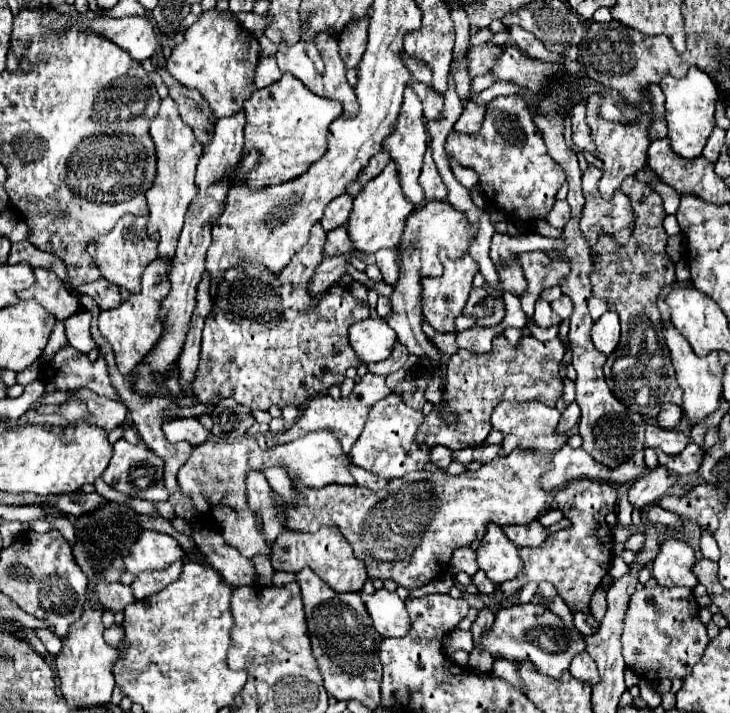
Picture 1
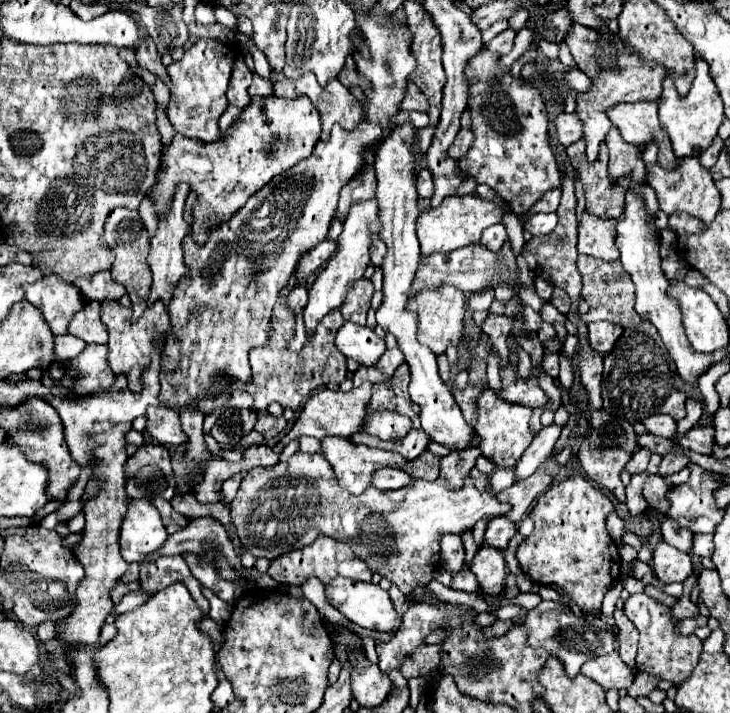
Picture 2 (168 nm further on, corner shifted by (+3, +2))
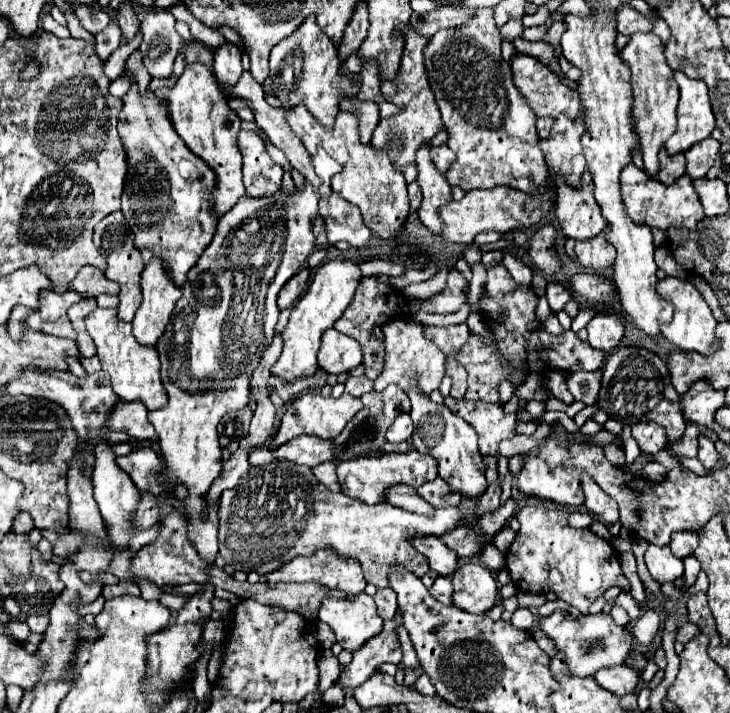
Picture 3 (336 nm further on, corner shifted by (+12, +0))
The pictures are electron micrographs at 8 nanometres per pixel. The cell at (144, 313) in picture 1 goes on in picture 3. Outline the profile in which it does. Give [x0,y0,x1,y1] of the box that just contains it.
[86,308,168,410]

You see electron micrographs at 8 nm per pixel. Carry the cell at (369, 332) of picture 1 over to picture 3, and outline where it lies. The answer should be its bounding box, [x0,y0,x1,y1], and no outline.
[318,330,362,374]

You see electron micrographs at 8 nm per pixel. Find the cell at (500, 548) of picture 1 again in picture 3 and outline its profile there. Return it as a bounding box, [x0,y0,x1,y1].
[452,562,498,614]

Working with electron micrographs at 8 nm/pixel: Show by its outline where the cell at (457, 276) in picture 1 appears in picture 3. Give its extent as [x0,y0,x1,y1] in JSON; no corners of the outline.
[374,320,444,396]

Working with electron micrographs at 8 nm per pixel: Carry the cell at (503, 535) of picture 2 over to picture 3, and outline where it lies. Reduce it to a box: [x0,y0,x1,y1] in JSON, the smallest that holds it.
[438,526,482,558]

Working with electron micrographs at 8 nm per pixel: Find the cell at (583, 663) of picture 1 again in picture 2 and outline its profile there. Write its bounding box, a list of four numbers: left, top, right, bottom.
[581,652,635,690]

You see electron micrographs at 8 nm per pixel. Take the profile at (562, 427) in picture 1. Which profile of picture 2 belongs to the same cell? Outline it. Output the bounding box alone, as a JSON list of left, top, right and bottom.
[515,424,563,480]

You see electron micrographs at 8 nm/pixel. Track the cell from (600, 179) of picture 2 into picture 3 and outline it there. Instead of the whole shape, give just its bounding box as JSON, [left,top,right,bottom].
[556,172,606,240]

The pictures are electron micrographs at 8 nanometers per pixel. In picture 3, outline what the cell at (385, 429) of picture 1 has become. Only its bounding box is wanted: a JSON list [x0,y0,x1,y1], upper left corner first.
[386,414,414,444]

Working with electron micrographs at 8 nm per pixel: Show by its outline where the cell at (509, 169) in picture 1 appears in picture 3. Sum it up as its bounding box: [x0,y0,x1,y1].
[424,8,548,194]

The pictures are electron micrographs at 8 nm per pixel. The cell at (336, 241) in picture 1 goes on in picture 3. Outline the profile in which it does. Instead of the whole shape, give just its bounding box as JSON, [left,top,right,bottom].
[276,270,310,310]

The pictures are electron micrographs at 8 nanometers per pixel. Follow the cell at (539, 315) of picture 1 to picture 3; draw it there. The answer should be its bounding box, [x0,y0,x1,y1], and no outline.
[504,254,532,284]

